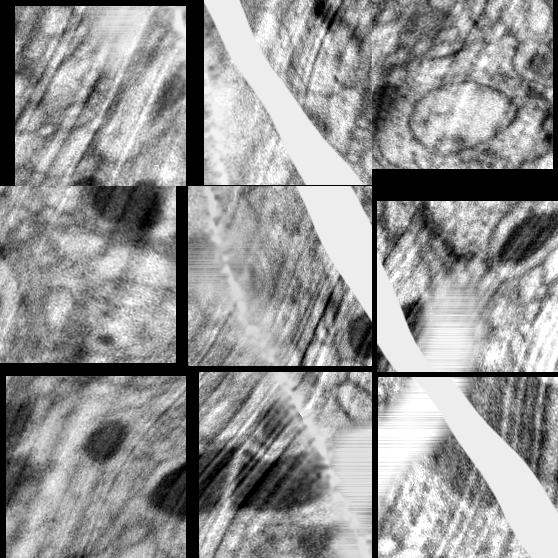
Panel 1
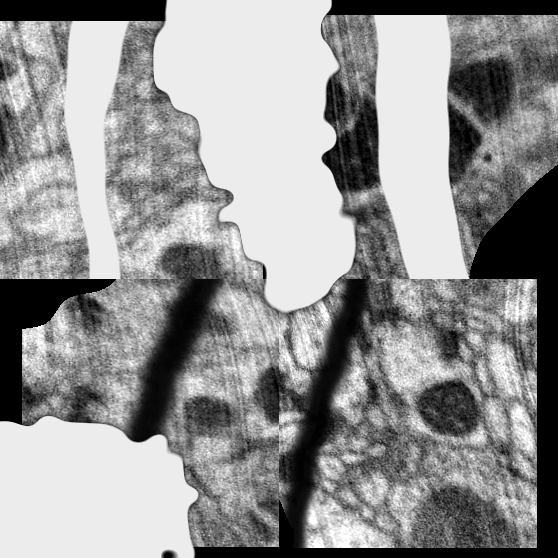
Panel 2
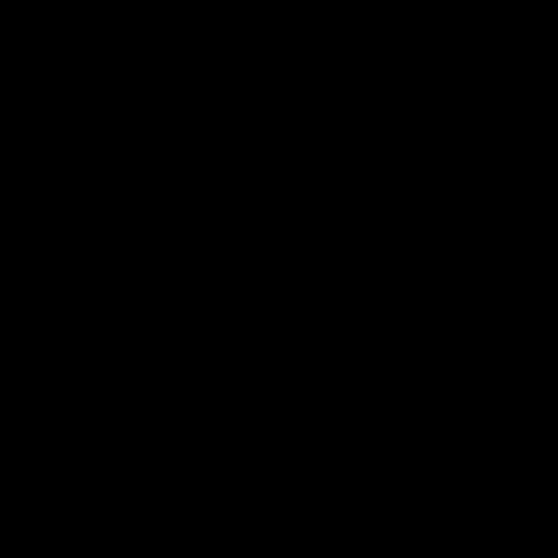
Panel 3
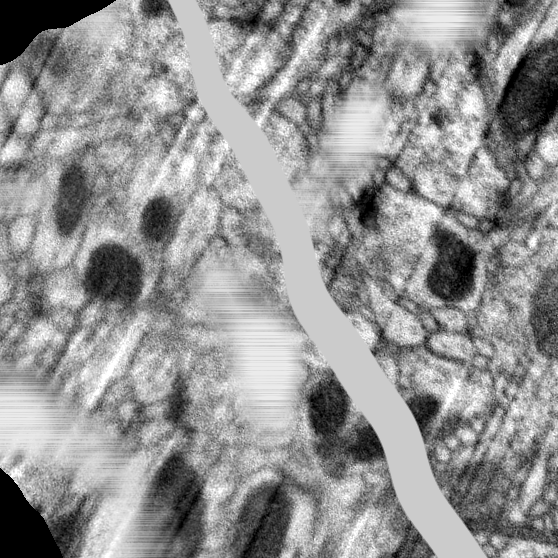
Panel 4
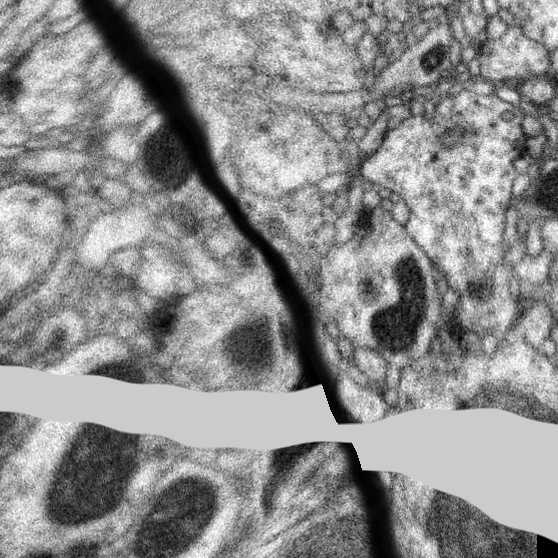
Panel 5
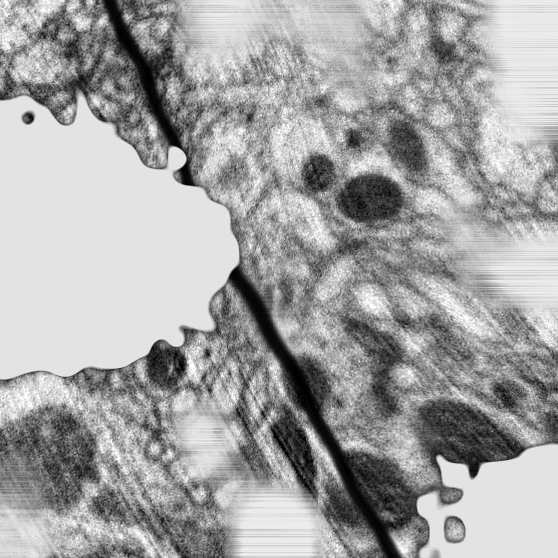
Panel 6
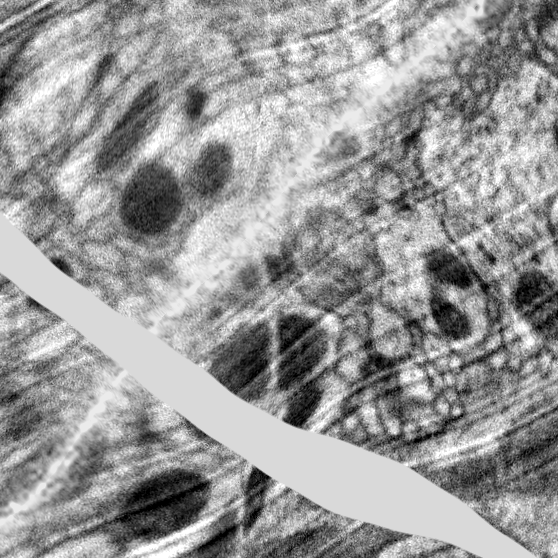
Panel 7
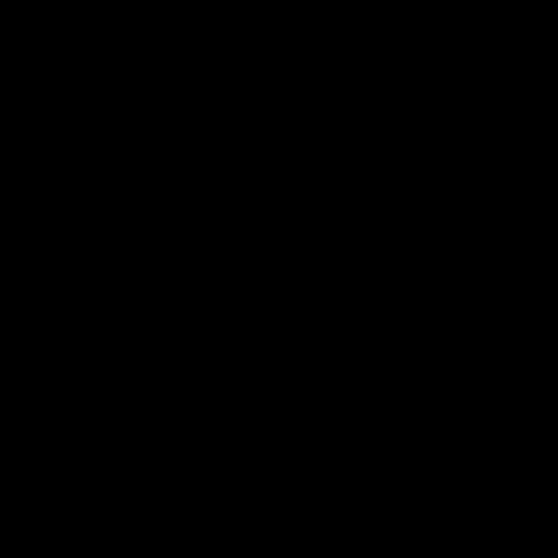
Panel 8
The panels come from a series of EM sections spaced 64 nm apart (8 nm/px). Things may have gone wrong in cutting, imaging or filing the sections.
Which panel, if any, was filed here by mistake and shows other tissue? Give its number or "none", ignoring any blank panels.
none

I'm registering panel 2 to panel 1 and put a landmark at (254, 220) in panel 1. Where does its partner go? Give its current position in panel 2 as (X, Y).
(204, 484)

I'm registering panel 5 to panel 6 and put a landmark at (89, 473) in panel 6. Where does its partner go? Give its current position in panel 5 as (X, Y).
(438, 536)

